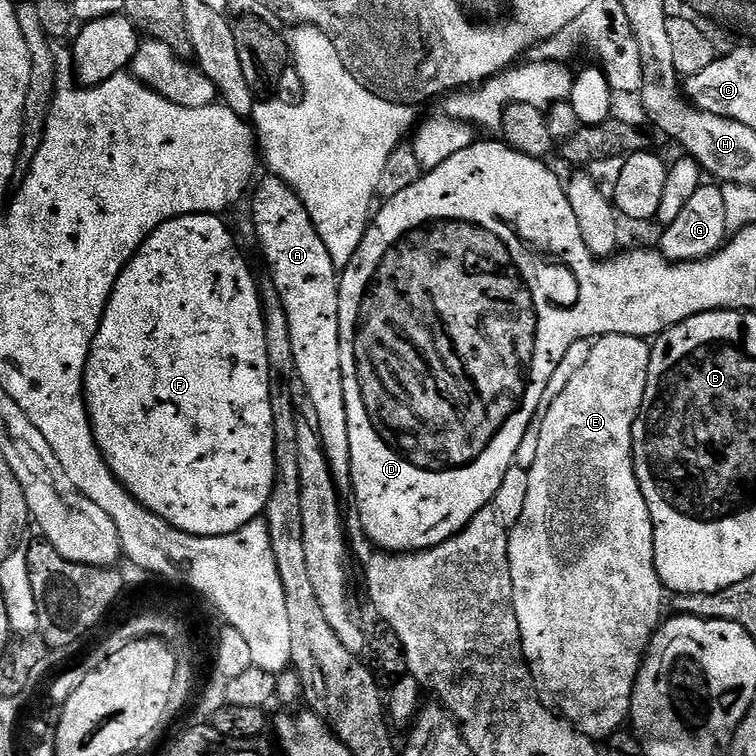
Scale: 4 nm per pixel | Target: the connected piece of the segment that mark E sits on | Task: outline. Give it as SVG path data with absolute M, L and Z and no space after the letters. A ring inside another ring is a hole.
M601 336L593 343L592 348L590 359L583 365L582 370L570 379L566 390L555 399L543 419L538 454L532 468L528 470L530 488L526 495L525 510L522 512L522 518L518 518L518 522L511 525L508 534L508 557L514 586L514 614L518 614L522 650L525 660L528 661L528 668L532 671L533 681L538 682L543 691L544 688L548 691L547 699L551 707L577 730L593 738L607 738L613 732L621 731L629 719L632 711L632 691L644 664L644 655L647 654L656 629L660 627L666 612L666 589L656 569L652 515L644 497L642 481L636 475L632 450L636 419L640 417L640 407L644 404L652 350L649 341L639 336Z

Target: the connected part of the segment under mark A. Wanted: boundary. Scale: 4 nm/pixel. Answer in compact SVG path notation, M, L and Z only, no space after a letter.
M269 175L267 179L255 185L252 224L260 239L264 260L272 267L270 275L290 322L298 384L301 389L304 387L308 404L316 411L314 427L320 434L320 446L328 459L332 481L337 489L348 490L352 487L352 459L350 422L346 418L346 398L342 386L338 270L334 262L330 262L330 254L326 254L326 246L322 238L318 238L318 230L314 230L314 222L300 200L300 192L276 176Z

